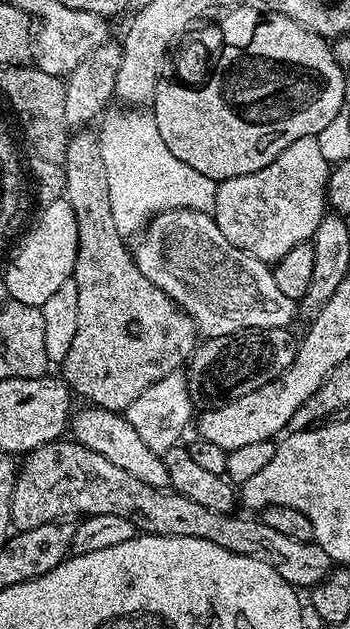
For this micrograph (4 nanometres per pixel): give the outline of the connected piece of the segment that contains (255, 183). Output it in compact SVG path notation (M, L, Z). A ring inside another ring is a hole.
M303 137L287 145L287 149L283 149L283 153L271 161L271 165L243 177L231 177L218 182L215 209L211 214L219 225L219 233L223 233L231 245L272 265L279 257L283 257L283 253L295 249L295 245L312 240L319 221L327 213L326 187L331 170L331 163L325 160L325 155L321 152L321 141L317 137Z

